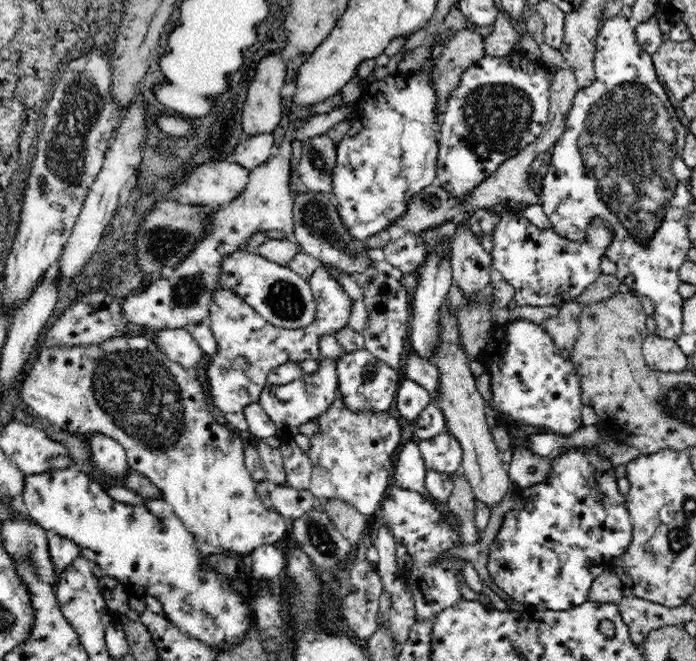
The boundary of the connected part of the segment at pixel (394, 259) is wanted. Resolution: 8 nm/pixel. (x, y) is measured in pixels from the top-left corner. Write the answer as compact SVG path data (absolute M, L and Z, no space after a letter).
M410 234L394 241L390 240L383 251L386 260L403 273L414 272L426 258L422 234Z

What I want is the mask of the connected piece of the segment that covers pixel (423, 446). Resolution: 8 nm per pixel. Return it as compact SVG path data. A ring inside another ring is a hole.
M448 432L431 440L416 440L416 443L420 448L427 472L432 470L451 475L461 468L462 447Z

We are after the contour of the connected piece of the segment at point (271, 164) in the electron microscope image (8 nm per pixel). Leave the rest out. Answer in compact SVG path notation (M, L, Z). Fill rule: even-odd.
M288 139L284 140L273 150L272 156L248 172L248 184L244 190L229 205L219 207L212 215L212 230L203 236L203 242L196 243L194 250L187 256L184 262L178 264L169 278L160 277L152 281L151 284L139 294L123 295L123 313L127 320L134 321L135 324L143 325L143 328L154 329L186 329L190 324L202 324L208 319L208 308L212 302L212 294L220 285L220 262L224 256L234 254L236 250L246 247L246 240L256 234L256 232L266 232L279 230L285 232L285 238L293 238L294 220L293 220L293 202L294 193L290 190L290 158L292 156L292 146Z

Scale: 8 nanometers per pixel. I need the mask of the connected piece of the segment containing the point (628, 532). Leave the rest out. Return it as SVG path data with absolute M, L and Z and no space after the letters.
M581 449L576 451L563 451L558 457L552 459L549 465L549 476L541 484L524 488L522 492L516 493L519 505L508 511L503 518L503 524L499 528L494 542L490 544L490 555L487 563L487 569L493 582L497 584L506 594L512 597L516 602L525 603L527 606L538 606L548 610L568 610L576 608L577 605L584 604L589 600L588 594L590 586L596 576L602 571L612 567L620 559L624 552L627 552L628 546L632 540L632 523L627 505L625 504L625 495L618 491L618 479L614 476L614 466L601 456L596 456L596 450Z

